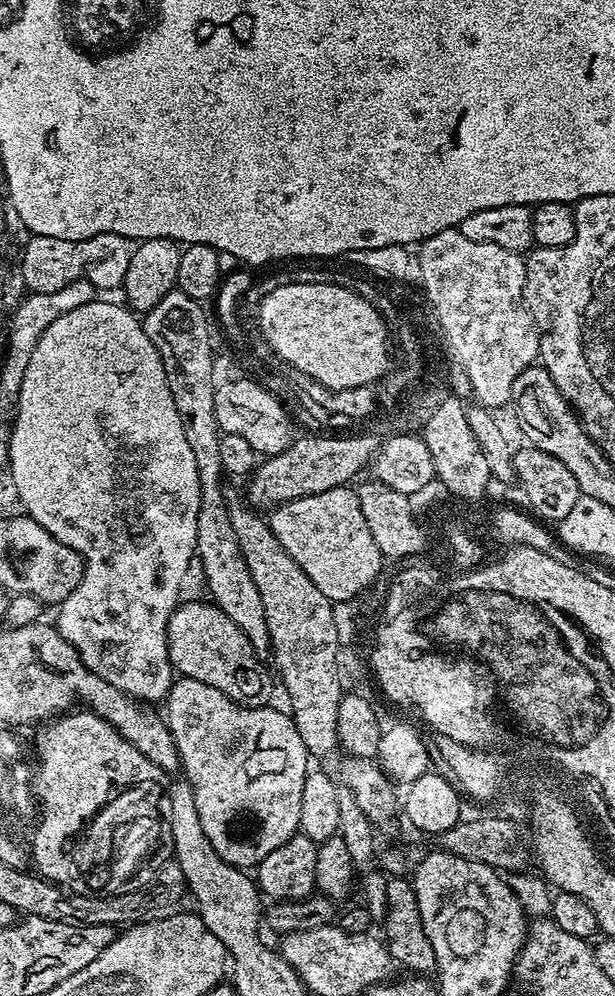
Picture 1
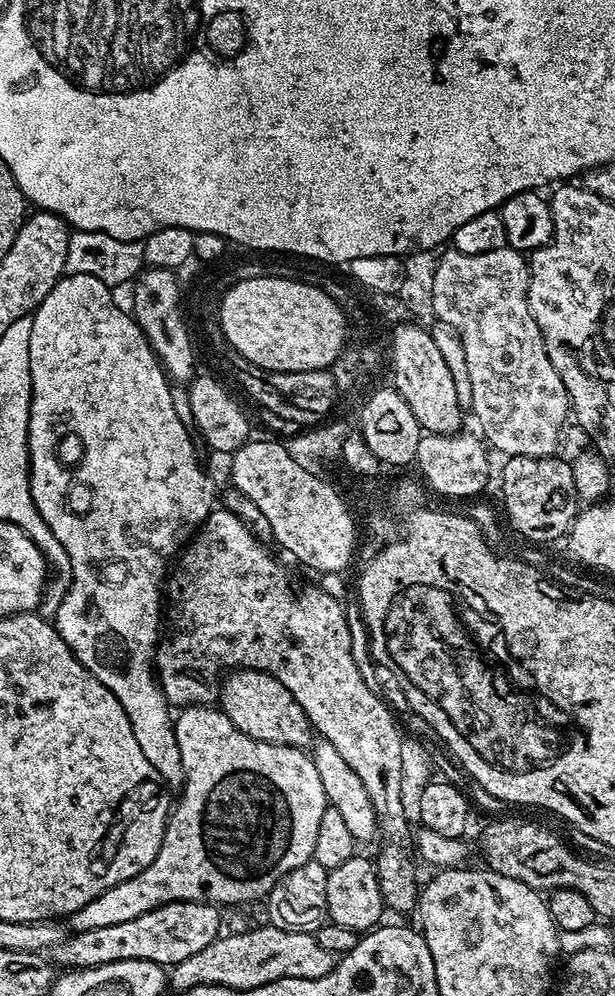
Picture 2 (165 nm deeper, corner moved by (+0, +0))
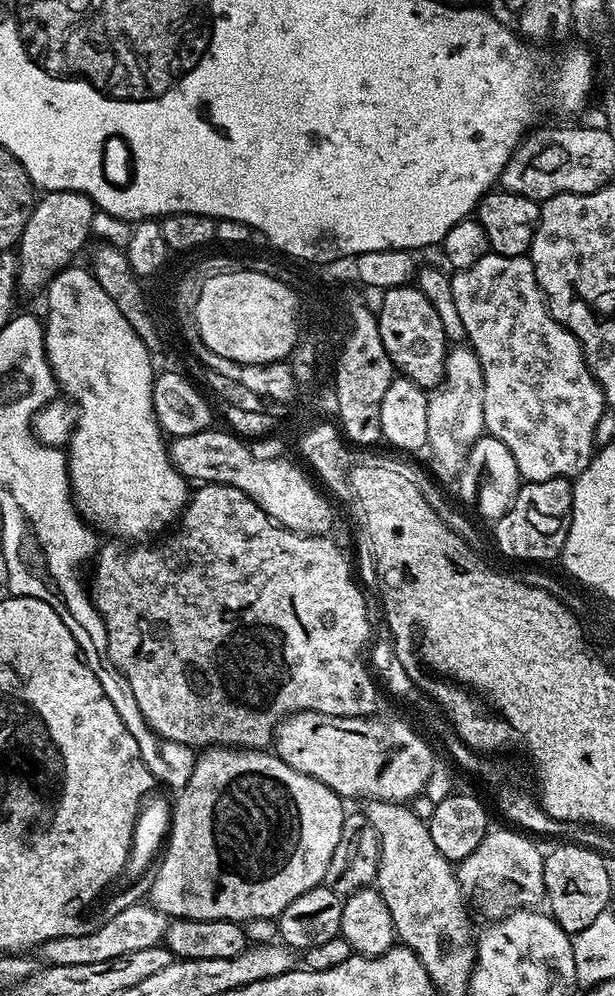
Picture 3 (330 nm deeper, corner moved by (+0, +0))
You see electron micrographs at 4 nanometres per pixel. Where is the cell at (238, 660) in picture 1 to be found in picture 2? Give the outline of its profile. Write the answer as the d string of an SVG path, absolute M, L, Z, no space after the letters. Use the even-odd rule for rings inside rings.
M253 668L229 671L218 688L218 707L234 726L238 726L238 730L242 730L242 734L250 734L255 740L307 749L314 739L314 729L302 706L298 706L290 690L286 690L278 678L265 672Z

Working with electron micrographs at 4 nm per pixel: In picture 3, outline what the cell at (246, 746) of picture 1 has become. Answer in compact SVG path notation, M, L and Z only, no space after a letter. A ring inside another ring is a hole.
M209 746L197 755L190 782L177 796L172 805L171 832L147 896L152 907L165 916L237 922L278 918L294 898L324 884L330 858L342 838L345 801L322 782L286 766L271 751Z

